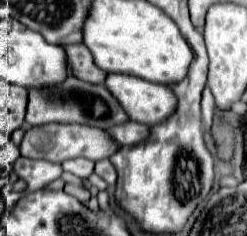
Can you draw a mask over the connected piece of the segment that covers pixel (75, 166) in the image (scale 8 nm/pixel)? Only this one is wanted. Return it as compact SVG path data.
M77 157L77 159L67 159L61 163L63 171L69 171L81 179L89 177L93 173L93 163L89 159L83 159L83 157Z

